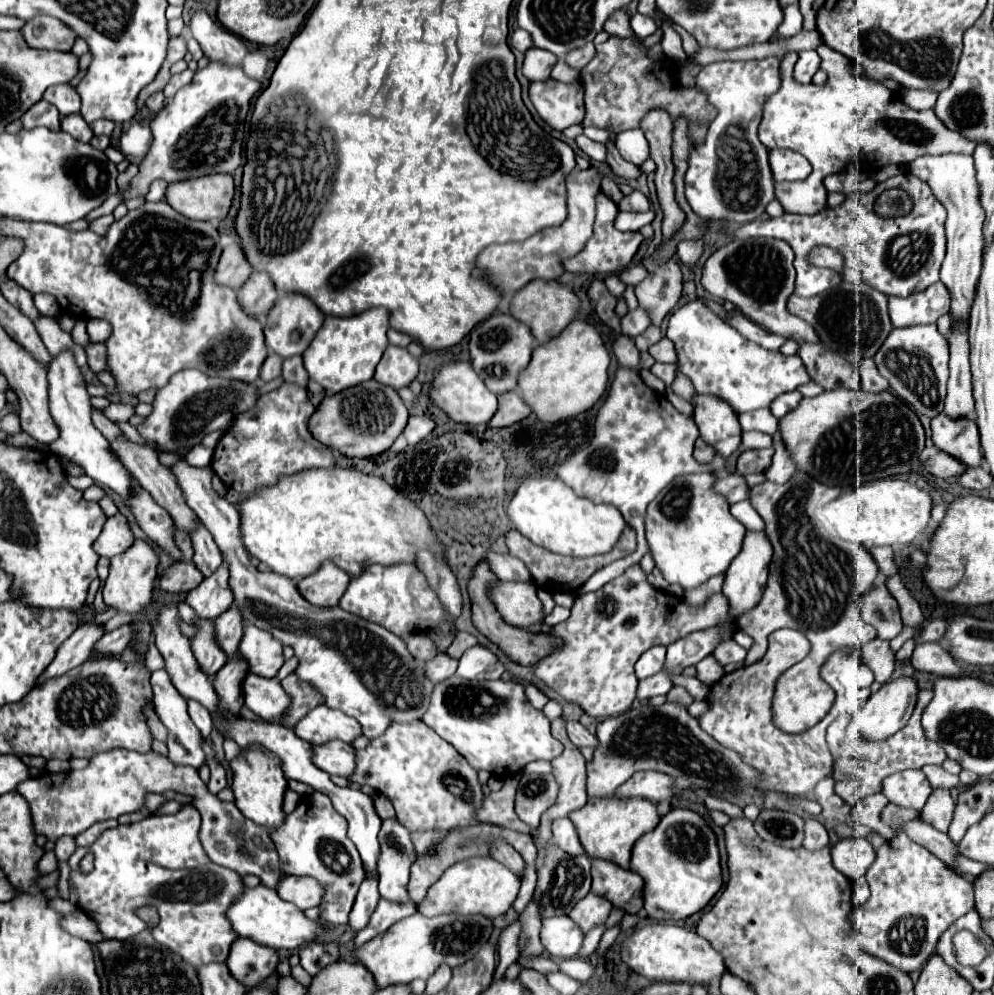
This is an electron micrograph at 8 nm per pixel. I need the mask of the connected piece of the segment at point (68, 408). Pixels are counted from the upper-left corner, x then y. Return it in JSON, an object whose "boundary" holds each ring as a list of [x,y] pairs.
{"boundary":[[[65,351],[55,361],[51,361],[51,373],[47,377],[49,377],[51,415],[61,431],[61,439],[51,443],[51,451],[59,455],[67,455],[85,471],[87,477],[91,477],[99,487],[107,487],[115,491],[121,497],[121,501],[131,509],[129,499],[133,497],[133,477],[117,459],[117,455],[111,451],[109,441],[91,423],[91,403],[89,403],[87,387],[79,367],[73,361],[73,355]]]}

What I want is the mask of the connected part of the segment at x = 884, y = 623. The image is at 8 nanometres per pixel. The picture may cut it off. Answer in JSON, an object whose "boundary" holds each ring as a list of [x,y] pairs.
{"boundary":[[[875,585],[867,595],[863,595],[863,599],[859,599],[859,611],[863,621],[873,625],[877,629],[877,637],[883,641],[895,639],[903,629],[897,601],[885,585]]]}

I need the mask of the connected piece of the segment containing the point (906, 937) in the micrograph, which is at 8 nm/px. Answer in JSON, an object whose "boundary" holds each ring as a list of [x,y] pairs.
{"boundary":[[[891,803],[883,809],[881,821],[891,825],[891,829],[897,831],[897,837],[885,841],[885,845],[877,849],[877,859],[867,871],[871,897],[863,907],[857,907],[851,913],[859,949],[905,973],[919,969],[933,953],[943,931],[975,907],[973,883],[951,873],[941,859],[911,841],[899,829],[901,821],[917,817],[919,815],[915,815],[915,811],[899,809]]]}

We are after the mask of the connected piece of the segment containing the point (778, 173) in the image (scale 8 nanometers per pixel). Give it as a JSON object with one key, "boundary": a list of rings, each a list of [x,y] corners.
{"boundary":[[[769,151],[769,163],[773,179],[779,181],[803,181],[811,175],[811,163],[795,151]]]}

